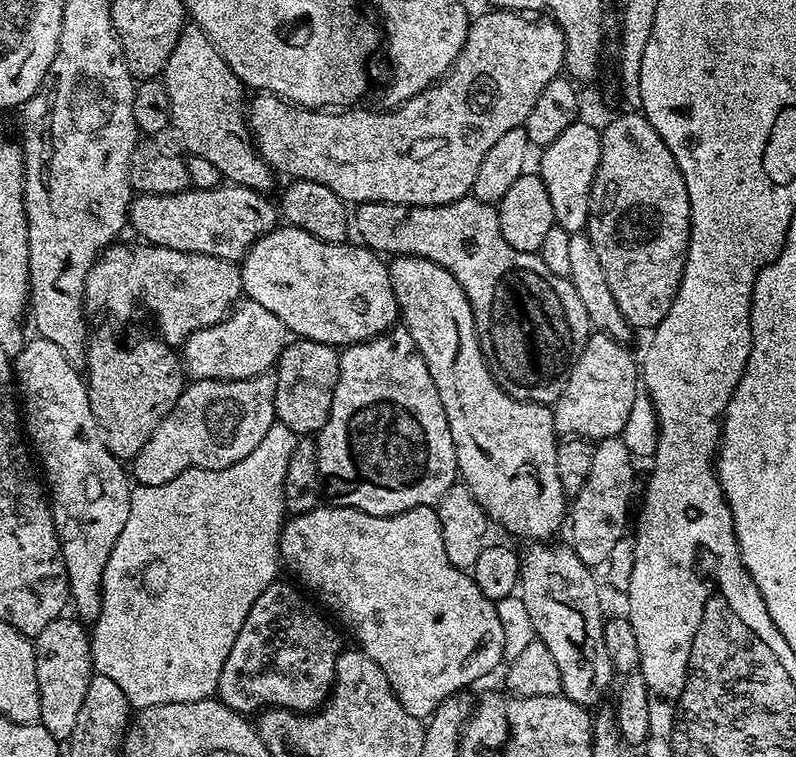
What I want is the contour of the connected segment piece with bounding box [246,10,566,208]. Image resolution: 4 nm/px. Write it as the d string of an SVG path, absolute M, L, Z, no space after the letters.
M487 10L480 17L473 19L468 25L468 33L466 34L466 42L462 46L462 50L458 54L458 58L452 64L452 68L435 84L431 84L426 90L422 90L418 94L414 94L414 98L410 98L406 103L393 107L388 112L363 112L363 107L356 106L351 110L321 110L319 108L299 108L297 104L291 104L288 100L284 100L280 96L271 94L256 94L251 97L250 103L246 108L248 118L248 126L252 130L252 139L256 149L260 152L260 157L268 163L273 173L280 172L284 178L292 180L309 180L310 182L322 182L322 186L330 186L330 190L334 190L334 194L338 194L338 198L342 198L349 205L373 204L374 202L382 202L383 204L406 204L408 207L414 206L442 206L449 204L455 200L462 199L463 196L469 195L475 189L476 179L478 178L478 170L482 170L482 162L486 155L494 146L494 142L498 142L498 138L502 138L502 134L506 134L510 130L520 128L524 121L528 119L530 110L534 110L534 106L538 102L538 98L542 94L542 90L546 90L546 86L550 86L552 80L557 79L561 75L562 69L565 67L564 53L566 45L564 42L564 34L560 31L560 27L548 18L529 18L527 15L519 12L506 12L503 10Z

